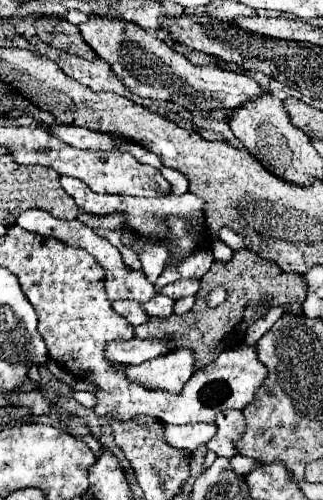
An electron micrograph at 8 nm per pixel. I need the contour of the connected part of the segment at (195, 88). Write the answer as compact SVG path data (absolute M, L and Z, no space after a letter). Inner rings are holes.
M89 17L87 23L79 25L79 29L83 39L103 61L111 65L111 69L123 81L123 85L143 99L173 101L191 113L201 113L203 117L207 115L219 119L215 111L235 111L247 101L267 93L267 89L263 89L255 79L247 75L223 71L215 65L193 65L189 59L171 49L165 41L157 39L151 31L145 31L135 23L113 17Z

